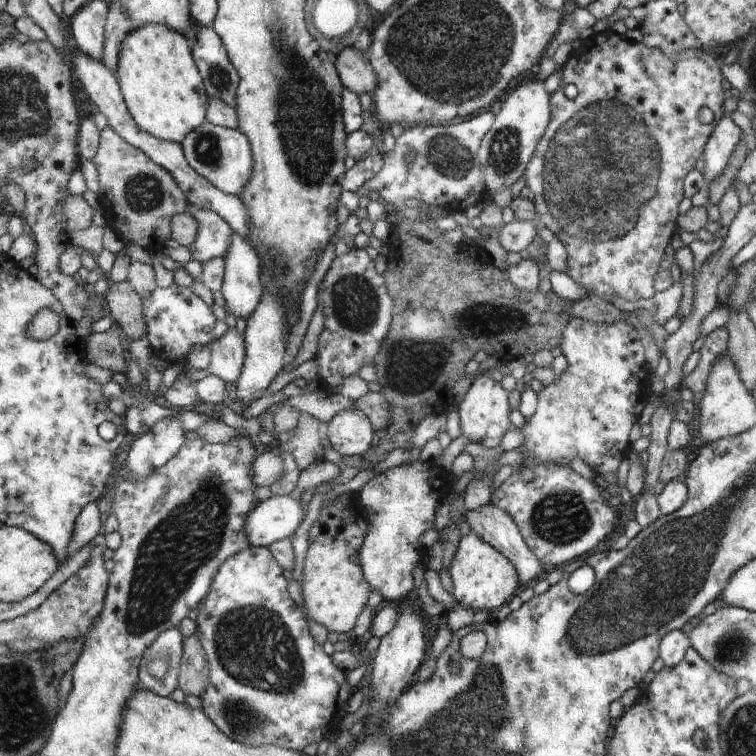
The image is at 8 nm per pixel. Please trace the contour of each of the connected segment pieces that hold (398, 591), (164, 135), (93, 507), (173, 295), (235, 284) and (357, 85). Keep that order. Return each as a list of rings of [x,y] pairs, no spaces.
[[[416,459],[378,473],[369,480],[357,495],[357,503],[369,517],[367,533],[359,550],[360,566],[371,592],[380,592],[384,604],[396,606],[404,602],[414,586],[414,576],[426,569],[430,561],[431,552],[420,545],[420,536],[430,529],[434,529],[434,515],[436,506],[444,499],[445,495],[453,492],[454,476],[442,468],[436,460],[424,461]]]
[[[148,23],[130,30],[120,45],[116,78],[134,122],[156,138],[180,144],[186,134],[200,126],[206,118],[208,94],[192,58],[187,36],[173,31],[169,26]]]
[[[87,504],[77,516],[71,541],[67,546],[66,560],[78,550],[82,550],[98,533],[102,532],[103,524],[104,518],[98,511],[97,504]]]
[[[176,283],[166,289],[158,287],[147,301],[142,302],[149,346],[167,364],[185,366],[187,354],[194,344],[206,346],[214,338],[212,330],[217,319],[211,308],[190,287],[181,287]]]
[[[234,232],[223,259],[225,275],[221,292],[225,305],[232,310],[237,320],[246,318],[247,321],[263,295],[261,262],[253,246]]]
[[[344,48],[336,56],[335,67],[346,89],[353,90],[358,96],[363,92],[372,96],[376,75],[366,53],[358,48]]]

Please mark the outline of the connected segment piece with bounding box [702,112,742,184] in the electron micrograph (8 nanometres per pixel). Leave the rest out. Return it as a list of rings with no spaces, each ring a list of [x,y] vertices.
[[[724,112],[724,116],[716,123],[702,156],[706,162],[702,174],[709,184],[726,168],[730,154],[741,140],[741,128],[728,114],[730,113]]]

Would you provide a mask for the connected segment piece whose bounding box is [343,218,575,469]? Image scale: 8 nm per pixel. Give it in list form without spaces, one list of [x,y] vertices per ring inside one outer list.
[[[403,218],[401,221],[395,221],[392,223],[392,231],[388,240],[390,243],[387,259],[388,267],[383,275],[385,276],[386,286],[395,307],[393,308],[391,325],[388,329],[389,333],[381,341],[380,350],[378,351],[378,354],[376,354],[372,365],[376,368],[377,382],[383,387],[383,397],[388,401],[388,406],[391,410],[391,422],[387,426],[387,429],[375,431],[373,441],[370,443],[370,449],[364,454],[361,454],[360,456],[343,457],[343,460],[348,467],[355,466],[356,468],[361,469],[363,469],[364,466],[373,467],[377,465],[379,462],[382,462],[392,450],[396,450],[396,448],[405,448],[409,451],[412,450],[413,444],[411,443],[411,438],[414,429],[418,426],[421,419],[428,418],[428,415],[440,415],[445,413],[451,405],[456,404],[454,395],[452,394],[452,388],[454,383],[462,379],[465,375],[465,368],[467,367],[468,361],[471,361],[478,356],[485,357],[495,354],[507,364],[511,360],[514,360],[514,358],[525,357],[527,353],[533,354],[533,352],[538,352],[538,350],[551,351],[553,348],[556,348],[556,346],[560,346],[563,330],[566,328],[568,322],[570,322],[570,319],[572,319],[570,310],[575,303],[570,299],[559,297],[552,290],[547,294],[540,293],[538,290],[530,293],[522,292],[508,280],[506,270],[498,269],[494,263],[492,264],[492,262],[490,262],[490,258],[486,260],[486,254],[484,254],[482,248],[475,248],[474,244],[469,242],[454,245],[446,241],[442,236],[442,230],[438,228],[438,225],[432,218],[427,223],[419,220],[413,221],[407,218]]]

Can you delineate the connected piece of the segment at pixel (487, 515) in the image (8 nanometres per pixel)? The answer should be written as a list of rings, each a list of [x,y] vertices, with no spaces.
[[[491,500],[483,507],[475,508],[474,510],[466,510],[466,520],[470,524],[471,532],[476,536],[485,539],[485,541],[493,546],[496,550],[500,551],[512,564],[516,567],[517,575],[522,588],[524,584],[528,584],[530,580],[536,580],[545,565],[543,565],[534,556],[534,553],[528,548],[528,545],[524,542],[518,525],[514,522],[512,516],[510,516],[504,509],[496,506]]]

